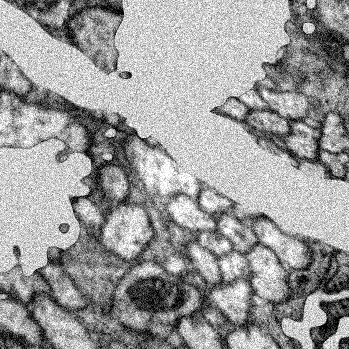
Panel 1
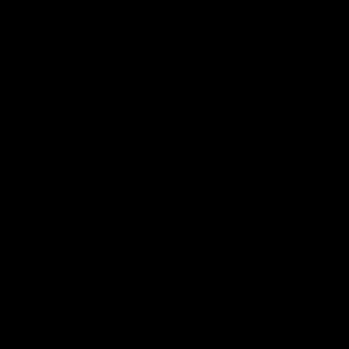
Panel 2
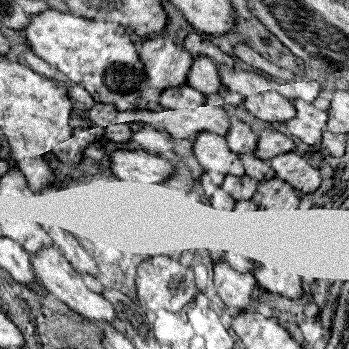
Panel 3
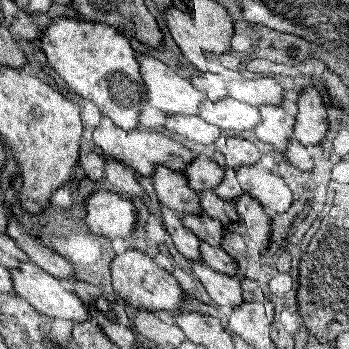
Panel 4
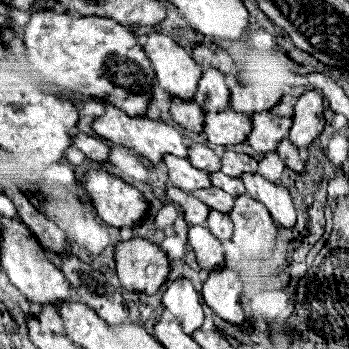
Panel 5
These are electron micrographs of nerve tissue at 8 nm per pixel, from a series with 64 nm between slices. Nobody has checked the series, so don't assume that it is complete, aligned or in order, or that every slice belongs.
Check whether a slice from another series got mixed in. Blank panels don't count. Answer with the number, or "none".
none

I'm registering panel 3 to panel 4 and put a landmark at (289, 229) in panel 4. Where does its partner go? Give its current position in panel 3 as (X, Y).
(308, 204)

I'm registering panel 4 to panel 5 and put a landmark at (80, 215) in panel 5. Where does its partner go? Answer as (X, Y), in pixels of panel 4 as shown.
(71, 235)

